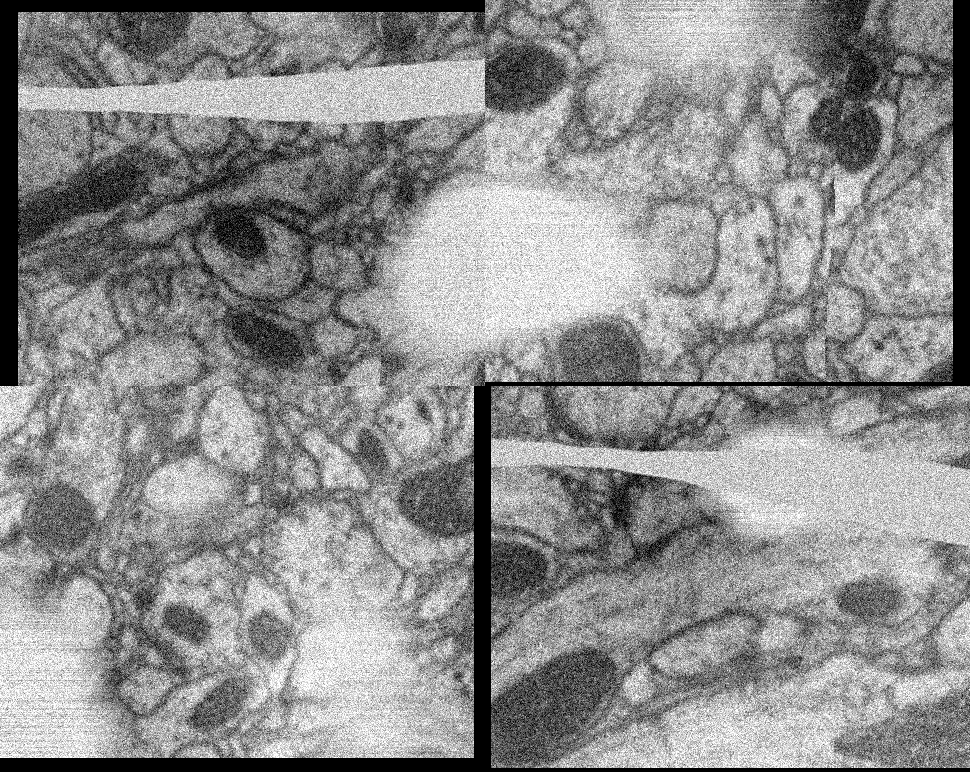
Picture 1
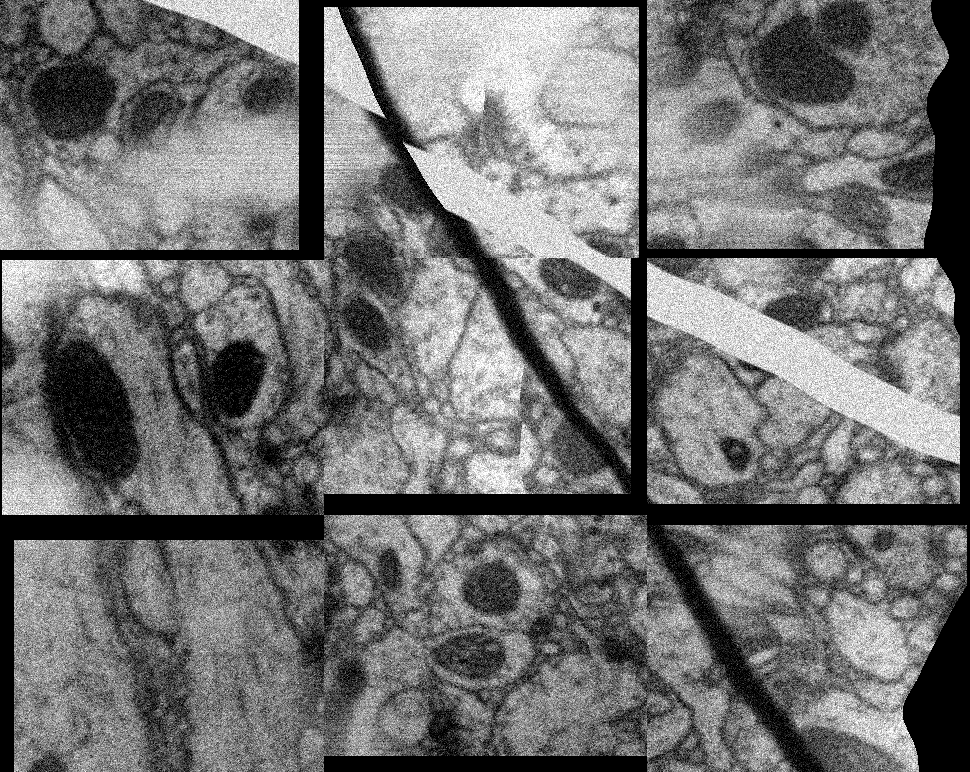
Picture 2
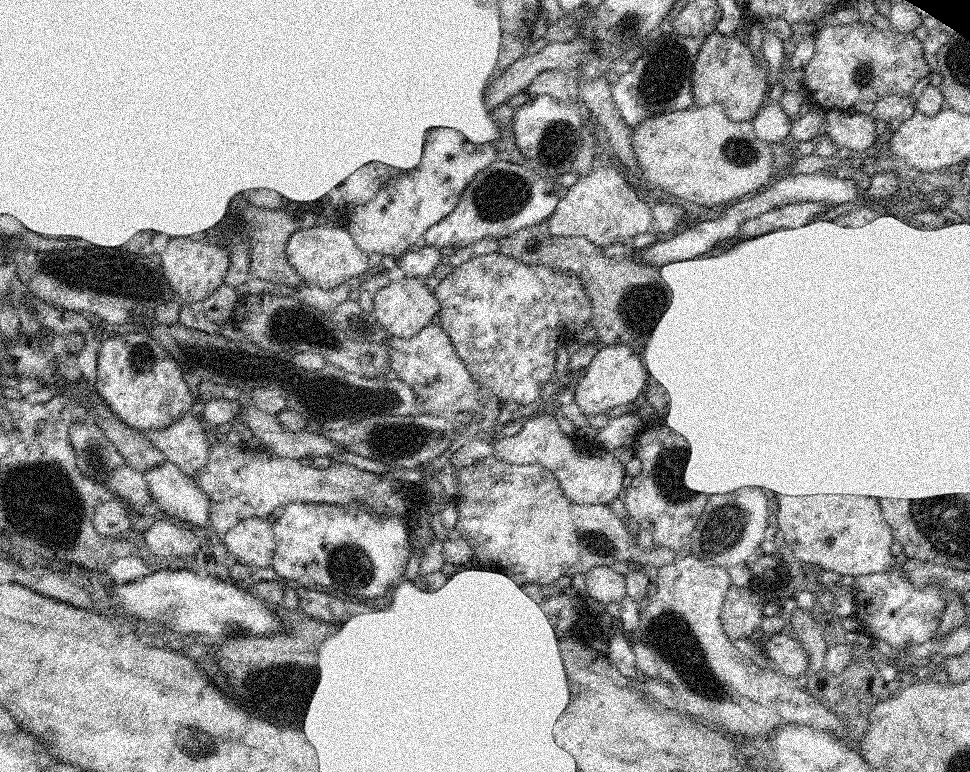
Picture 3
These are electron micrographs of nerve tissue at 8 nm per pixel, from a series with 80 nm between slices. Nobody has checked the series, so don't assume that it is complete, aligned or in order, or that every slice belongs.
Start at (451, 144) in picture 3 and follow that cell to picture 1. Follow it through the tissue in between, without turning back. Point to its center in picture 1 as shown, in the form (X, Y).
(800, 208)

